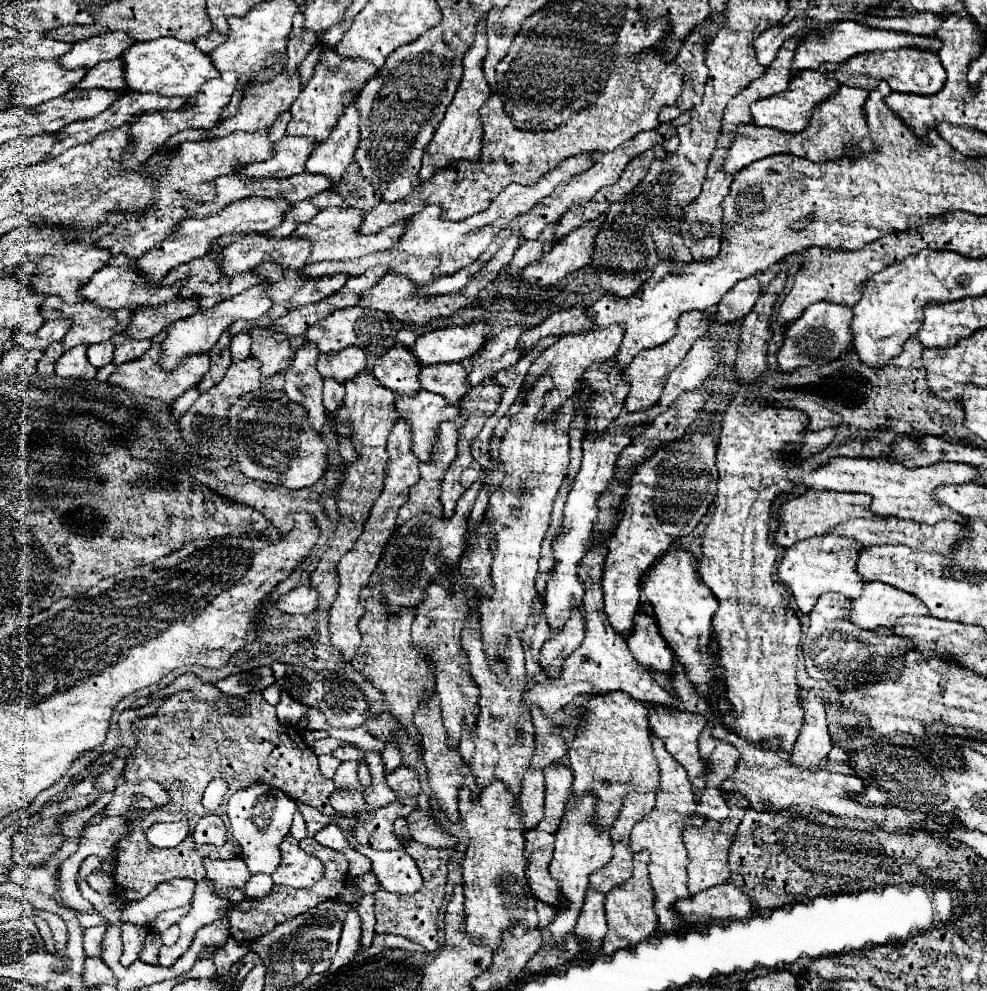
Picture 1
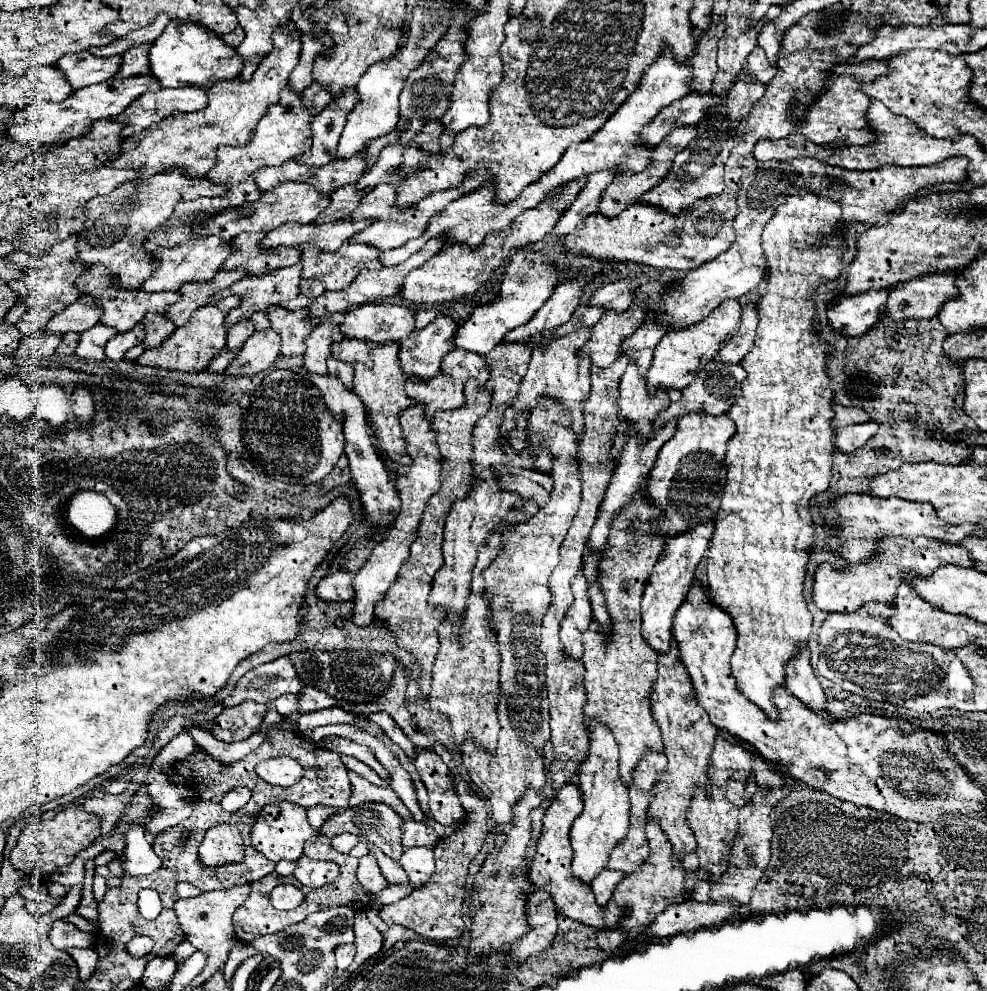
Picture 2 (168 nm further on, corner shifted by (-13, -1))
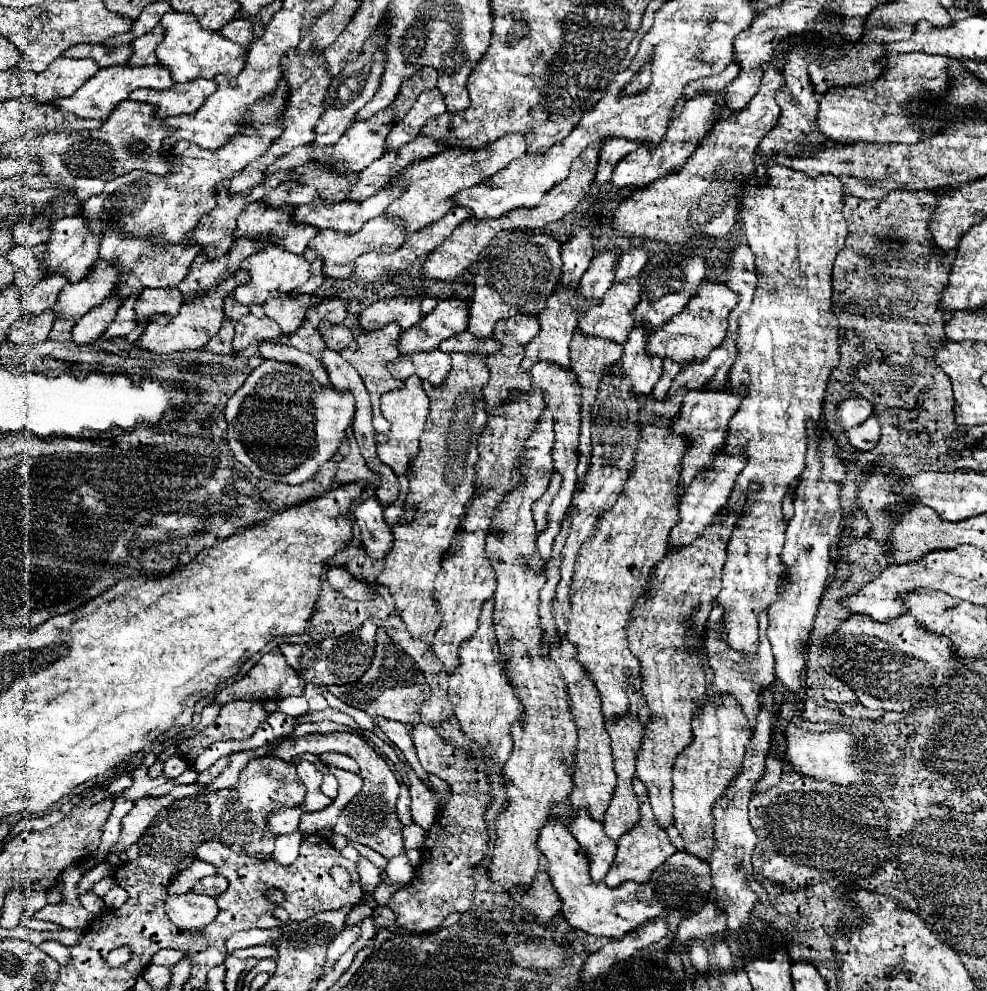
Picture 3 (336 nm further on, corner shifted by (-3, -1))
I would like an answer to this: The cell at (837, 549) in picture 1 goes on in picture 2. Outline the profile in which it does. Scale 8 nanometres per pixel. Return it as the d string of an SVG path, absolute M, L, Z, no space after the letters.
M886 538L876 542L876 552L868 562L848 564L840 570L834 568L830 562L818 564L812 584L812 602L822 612L854 612L870 600L890 604L894 600L896 588L904 582L906 570L914 570L920 576L928 576L942 564L970 566L970 554L960 546L938 544L936 540L928 538Z

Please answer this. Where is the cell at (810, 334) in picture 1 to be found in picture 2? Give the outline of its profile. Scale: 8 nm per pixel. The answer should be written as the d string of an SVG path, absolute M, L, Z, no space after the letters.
M888 290L838 298L828 308L830 328L846 338L866 334L878 322L880 310L886 306L886 296Z

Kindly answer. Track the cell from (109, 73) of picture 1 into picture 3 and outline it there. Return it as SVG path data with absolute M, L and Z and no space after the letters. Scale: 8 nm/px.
M162 24L154 26L154 30L150 30L150 34L144 34L142 38L136 38L136 40L132 42L132 46L134 46L134 56L130 58L128 64L132 64L132 66L158 64L158 58L156 58L158 42L162 42Z

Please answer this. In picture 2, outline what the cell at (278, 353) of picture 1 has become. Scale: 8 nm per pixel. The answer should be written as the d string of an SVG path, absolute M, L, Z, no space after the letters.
M270 308L268 318L272 328L282 338L282 356L298 356L306 350L306 336L312 332L312 320L308 320L308 308L302 310L284 310L284 308Z

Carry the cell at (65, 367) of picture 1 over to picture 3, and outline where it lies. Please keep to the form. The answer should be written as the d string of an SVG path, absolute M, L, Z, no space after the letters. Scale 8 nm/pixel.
M114 290L100 306L96 306L96 310L90 310L76 322L76 326L72 330L74 342L78 346L86 346L92 340L96 340L108 328L108 324L114 320L118 306L120 306L120 302L118 302L118 294Z

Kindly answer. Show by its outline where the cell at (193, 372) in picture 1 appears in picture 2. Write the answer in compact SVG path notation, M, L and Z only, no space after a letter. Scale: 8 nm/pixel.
M228 296L224 300L220 300L216 306L208 304L200 310L192 312L192 318L188 320L188 324L184 324L182 328L176 328L172 332L172 336L168 336L166 342L162 342L158 348L146 350L136 362L142 366L154 366L154 368L164 368L164 370L176 370L180 374L198 374L204 372L208 368L208 364L212 362L212 358L216 358L216 354L222 352L222 348L226 346L226 328L224 328L224 318L226 314L236 308L240 302L240 298L236 296Z

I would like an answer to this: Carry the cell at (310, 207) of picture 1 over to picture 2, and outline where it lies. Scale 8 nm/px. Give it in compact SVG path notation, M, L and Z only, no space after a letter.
M348 184L340 190L334 190L330 194L330 204L328 210L324 210L324 214L320 214L320 218L316 218L314 224L324 224L324 222L332 222L332 220L342 220L346 216L350 216L350 212L358 206L358 202L366 196L366 192L358 190L354 184Z

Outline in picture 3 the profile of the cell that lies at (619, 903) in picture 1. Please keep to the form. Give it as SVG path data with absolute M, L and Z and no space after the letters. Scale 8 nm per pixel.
M634 776L634 792L638 796L638 802L640 802L640 820L638 824L626 832L620 840L618 840L618 852L616 852L616 858L610 866L610 872L606 874L604 882L610 886L610 888L616 888L620 886L622 882L628 882L628 880L634 880L634 882L648 882L652 870L656 866L660 866L670 854L676 852L676 846L670 842L666 830L662 830L662 826L658 826L658 820L654 818L652 814L652 806L648 802L648 794L646 794L646 786L642 784L642 780L638 776Z

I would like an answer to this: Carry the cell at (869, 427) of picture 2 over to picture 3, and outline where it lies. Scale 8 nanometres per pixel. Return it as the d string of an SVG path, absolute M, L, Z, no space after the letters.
M870 416L862 426L856 426L856 428L850 428L846 432L850 444L856 448L856 450L874 450L876 444L878 444L878 438L880 438L880 420L878 416Z

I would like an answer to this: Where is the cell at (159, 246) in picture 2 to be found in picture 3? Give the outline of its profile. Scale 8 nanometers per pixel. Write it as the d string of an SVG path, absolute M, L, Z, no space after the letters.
M226 188L224 198L226 200L218 200L212 212L202 216L196 230L192 232L192 238L200 248L204 248L204 254L208 258L220 258L222 254L226 254L234 240L236 218L248 206L248 202L254 200L254 194L230 194L230 190Z

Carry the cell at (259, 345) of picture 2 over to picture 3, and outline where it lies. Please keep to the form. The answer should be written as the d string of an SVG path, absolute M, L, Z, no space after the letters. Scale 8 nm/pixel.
M248 314L248 316L238 320L236 336L234 336L232 346L234 346L234 352L240 352L242 348L246 348L250 344L256 346L264 340L276 340L280 336L282 336L282 332L278 330L278 324L274 320L270 320L266 316L256 318L256 316Z

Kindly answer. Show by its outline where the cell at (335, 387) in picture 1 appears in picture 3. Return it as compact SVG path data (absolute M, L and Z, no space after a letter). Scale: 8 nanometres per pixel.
M304 318L304 320L302 320L300 330L296 330L288 340L290 340L290 344L292 344L294 348L306 350L306 352L308 352L308 354L312 354L314 358L320 358L318 354L326 348L324 340L320 338L320 332L318 332L310 322L308 322L308 318Z

